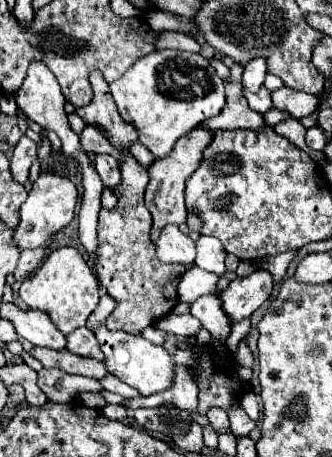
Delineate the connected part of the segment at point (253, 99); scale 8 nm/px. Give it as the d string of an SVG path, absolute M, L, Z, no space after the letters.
M261 86L261 90L259 90L257 94L251 94L251 92L243 92L243 94L245 94L249 106L251 106L253 110L261 112L261 114L265 114L265 112L273 106L273 102L271 102L271 92L269 92L265 86Z

